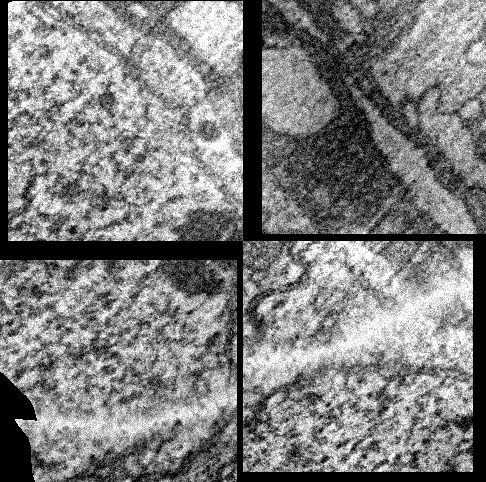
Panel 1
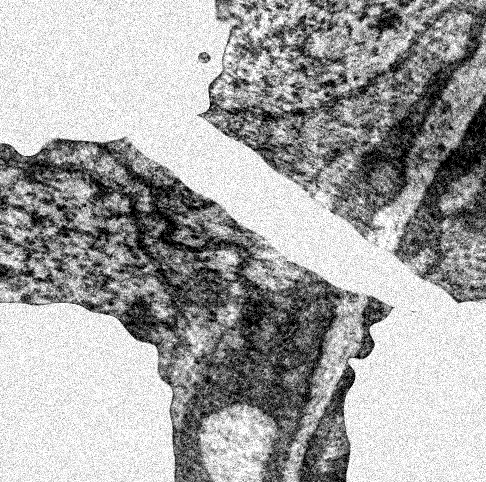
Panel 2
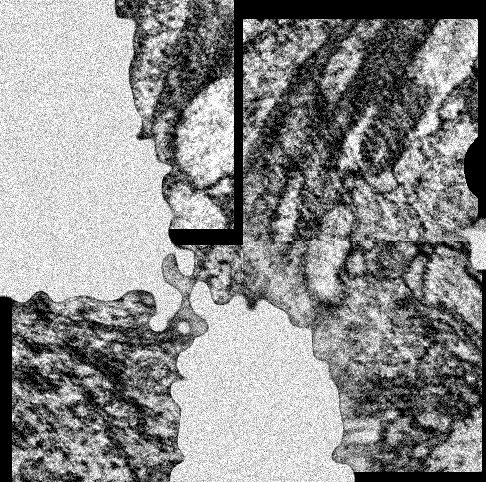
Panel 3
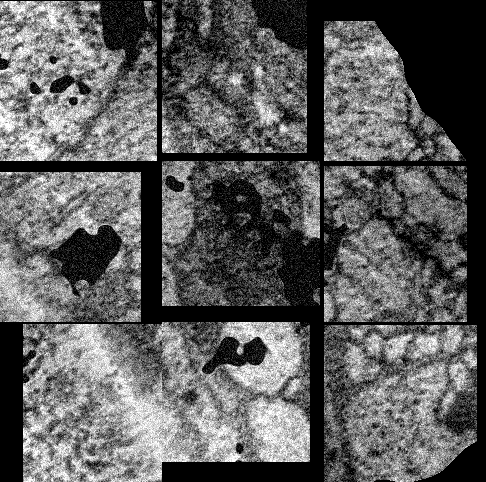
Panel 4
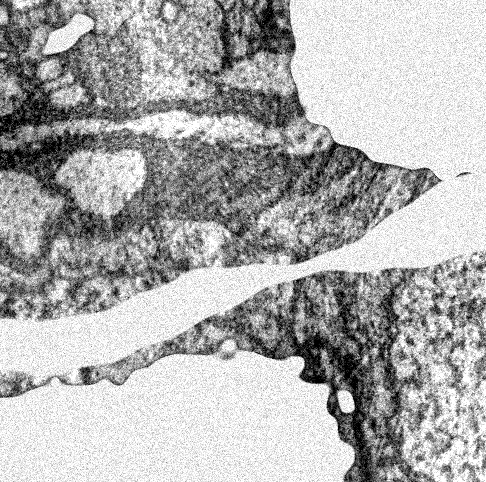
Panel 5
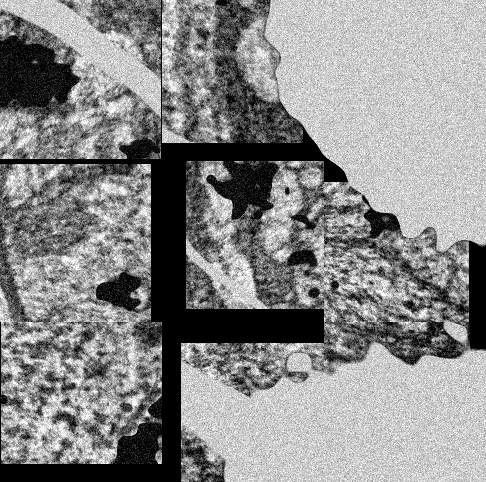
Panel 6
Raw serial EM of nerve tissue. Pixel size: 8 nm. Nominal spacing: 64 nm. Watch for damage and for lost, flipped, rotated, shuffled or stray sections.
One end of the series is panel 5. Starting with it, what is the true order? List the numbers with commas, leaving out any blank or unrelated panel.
5, 6, 2, 1, 3, 4

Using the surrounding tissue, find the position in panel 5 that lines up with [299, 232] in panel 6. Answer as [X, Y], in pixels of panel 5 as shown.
[288, 43]

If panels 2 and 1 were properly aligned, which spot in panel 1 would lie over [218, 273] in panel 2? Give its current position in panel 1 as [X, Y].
[272, 259]

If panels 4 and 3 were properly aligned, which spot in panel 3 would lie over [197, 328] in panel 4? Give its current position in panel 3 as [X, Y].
[186, 79]

